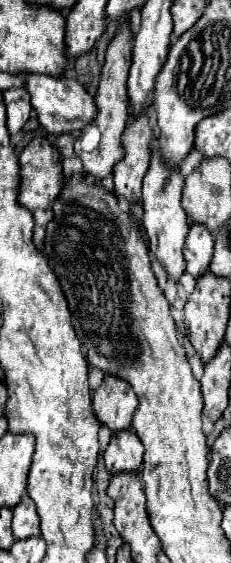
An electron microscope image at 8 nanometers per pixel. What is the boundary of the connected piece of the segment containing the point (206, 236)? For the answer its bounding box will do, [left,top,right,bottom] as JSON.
[182,222,212,278]

